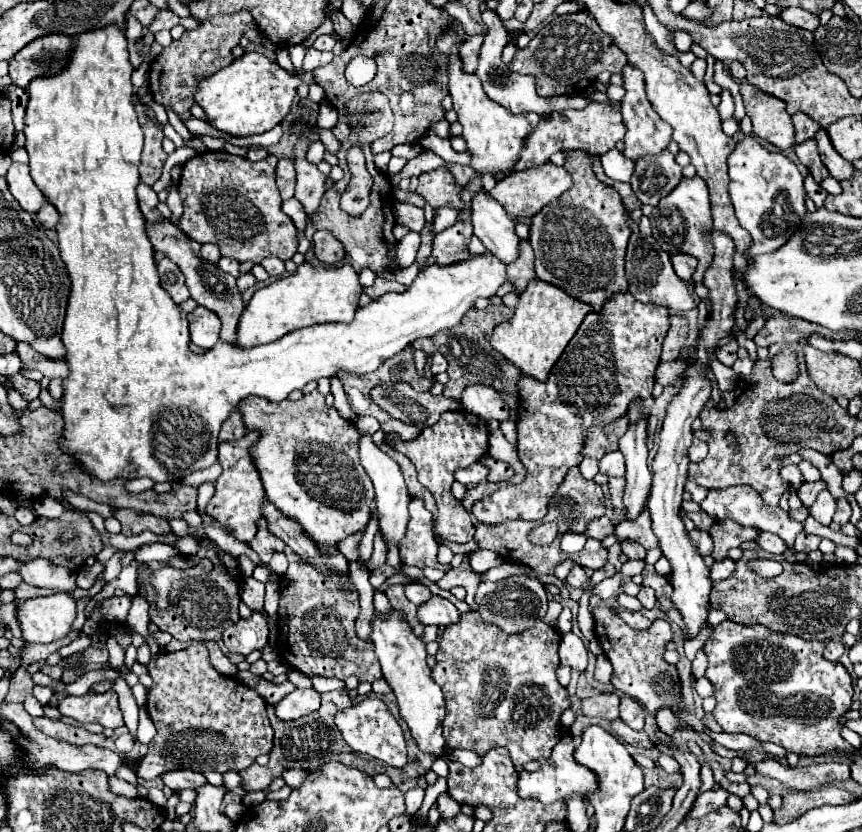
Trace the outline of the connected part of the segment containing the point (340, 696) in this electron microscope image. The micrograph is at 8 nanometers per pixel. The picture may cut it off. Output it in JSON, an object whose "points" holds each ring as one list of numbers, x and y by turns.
{"points":[[341,688,341,690,333,690,333,692,327,692,323,694,321,698,321,708,309,716,303,716,299,720,293,720,293,722,283,722,279,718,275,718,275,712,273,712,273,706,267,706,267,714,269,714,269,720,271,720,271,726,275,730,275,746,271,750,271,758,269,758,269,764,267,766,259,766,259,764,251,764,249,768,241,770,241,778,243,778,243,790,251,792,251,790,265,790,273,778,281,776,283,770,287,768,301,768,305,772,311,772,315,770,317,766,321,766,325,760,335,760,339,758,341,762,349,764,351,768,359,768,367,774,375,774,375,768,371,764,365,764,357,754,353,754,347,746,345,748,339,748,337,742,343,742,339,730,335,730,335,724,333,724,333,714,339,710,339,708,347,708,351,702,349,694,347,694,347,688]]}

